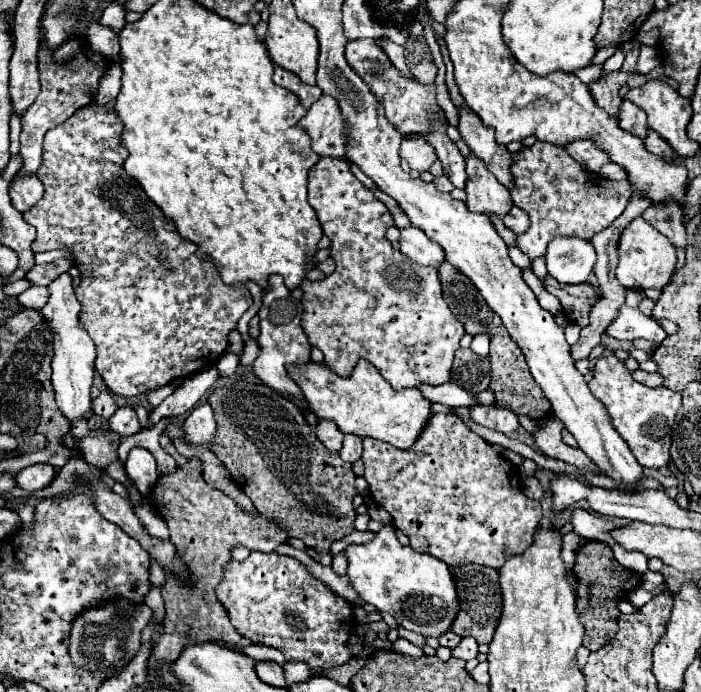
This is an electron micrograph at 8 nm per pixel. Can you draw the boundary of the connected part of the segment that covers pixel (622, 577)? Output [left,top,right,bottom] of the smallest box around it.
[573,542,641,652]

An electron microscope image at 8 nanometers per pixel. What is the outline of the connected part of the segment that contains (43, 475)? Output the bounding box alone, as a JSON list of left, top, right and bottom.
[15,464,55,492]

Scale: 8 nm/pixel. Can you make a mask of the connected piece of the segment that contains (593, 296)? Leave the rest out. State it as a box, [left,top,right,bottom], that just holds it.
[543,276,599,326]

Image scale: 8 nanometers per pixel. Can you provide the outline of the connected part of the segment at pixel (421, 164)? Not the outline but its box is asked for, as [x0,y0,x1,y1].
[399,134,437,172]

